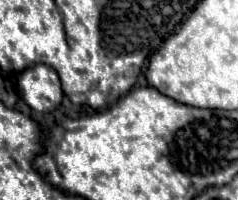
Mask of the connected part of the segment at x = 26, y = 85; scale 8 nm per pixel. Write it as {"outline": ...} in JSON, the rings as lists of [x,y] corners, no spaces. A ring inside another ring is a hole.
{"outline":[[[37,64],[19,74],[17,86],[21,90],[23,100],[35,112],[51,112],[63,100],[63,90],[57,72],[51,66]]]}

